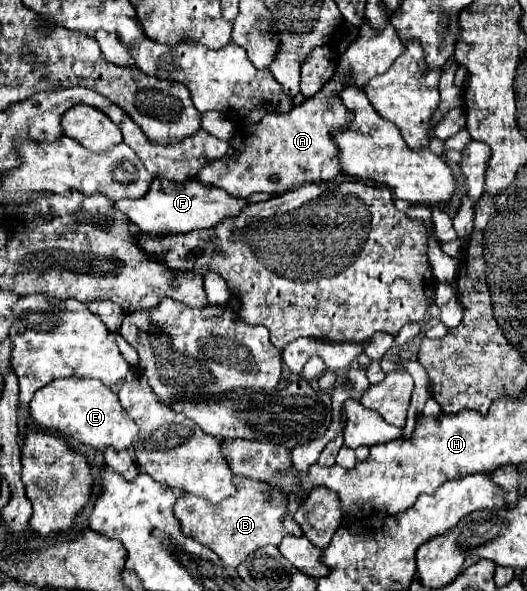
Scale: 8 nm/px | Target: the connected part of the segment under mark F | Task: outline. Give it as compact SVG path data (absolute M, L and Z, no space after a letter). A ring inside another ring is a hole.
M155 178L149 186L149 192L143 198L115 202L113 208L123 212L129 218L129 222L135 224L141 232L163 236L163 234L191 232L195 228L211 228L227 216L237 216L245 204L247 204L245 200L233 198L217 186L201 184L195 178L187 182L167 182L167 180Z

